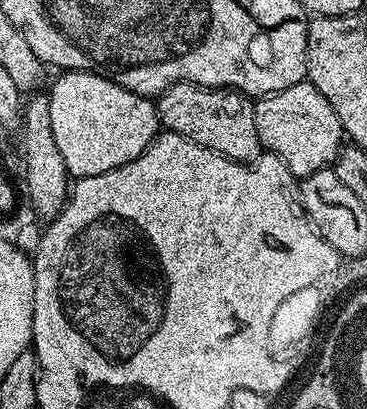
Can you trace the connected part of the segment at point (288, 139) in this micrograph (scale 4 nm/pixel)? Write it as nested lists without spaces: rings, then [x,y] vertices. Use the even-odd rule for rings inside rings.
[[[308,80],[299,84],[291,84],[291,88],[283,88],[277,94],[267,94],[256,99],[253,107],[255,112],[255,132],[259,132],[259,140],[266,151],[272,152],[287,164],[287,168],[300,180],[315,172],[332,167],[343,145],[343,131],[339,124],[339,116],[335,116],[335,108],[327,104],[327,96],[315,89]]]

